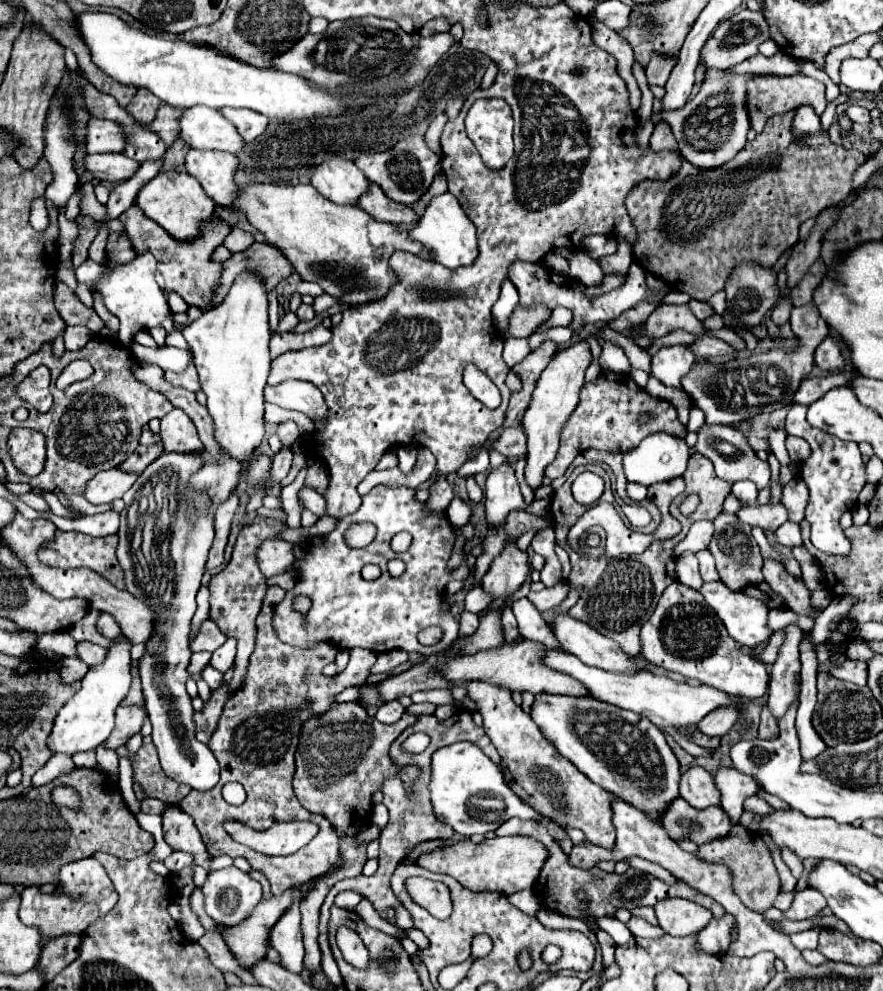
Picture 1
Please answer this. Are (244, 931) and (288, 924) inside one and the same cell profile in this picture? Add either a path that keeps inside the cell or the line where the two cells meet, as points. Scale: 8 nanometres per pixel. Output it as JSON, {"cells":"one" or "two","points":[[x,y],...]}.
{"cells":"two","points":[[269,941],[269,933],[274,923],[277,923],[277,920],[285,913],[285,910],[288,910],[293,903],[291,889]]}

